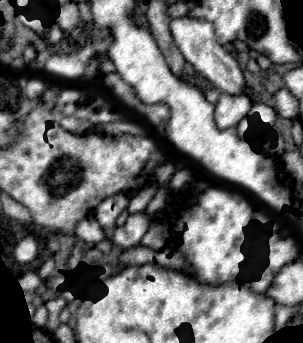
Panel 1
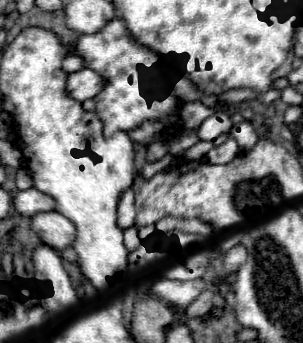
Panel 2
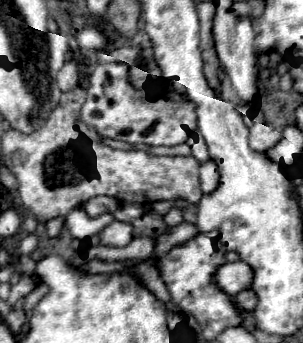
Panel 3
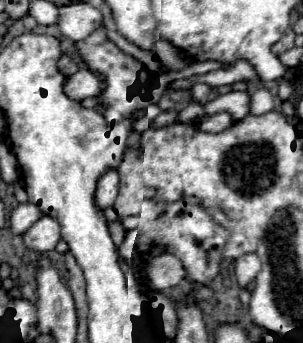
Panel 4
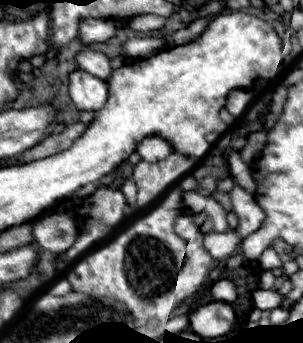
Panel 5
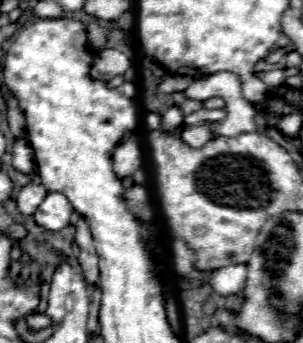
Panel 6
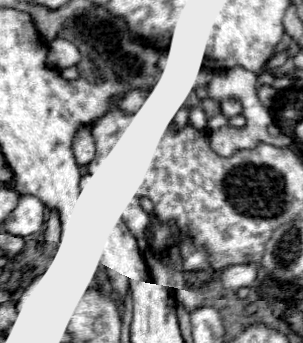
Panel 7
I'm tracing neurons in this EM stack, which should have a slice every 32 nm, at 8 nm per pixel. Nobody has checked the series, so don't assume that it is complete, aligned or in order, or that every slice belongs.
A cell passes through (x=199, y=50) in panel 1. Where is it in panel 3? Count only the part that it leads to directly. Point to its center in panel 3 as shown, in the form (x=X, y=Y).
(x=233, y=38)

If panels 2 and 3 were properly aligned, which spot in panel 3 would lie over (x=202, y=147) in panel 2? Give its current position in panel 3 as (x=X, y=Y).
(x=127, y=214)

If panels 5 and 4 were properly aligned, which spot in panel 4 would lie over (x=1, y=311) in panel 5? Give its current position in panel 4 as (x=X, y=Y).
(x=232, y=341)

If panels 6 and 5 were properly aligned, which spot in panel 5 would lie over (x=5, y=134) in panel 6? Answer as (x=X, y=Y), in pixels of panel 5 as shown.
(x=160, y=28)

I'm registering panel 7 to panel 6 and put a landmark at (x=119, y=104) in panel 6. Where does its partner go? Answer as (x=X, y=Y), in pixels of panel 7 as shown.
(x=73, y=100)

